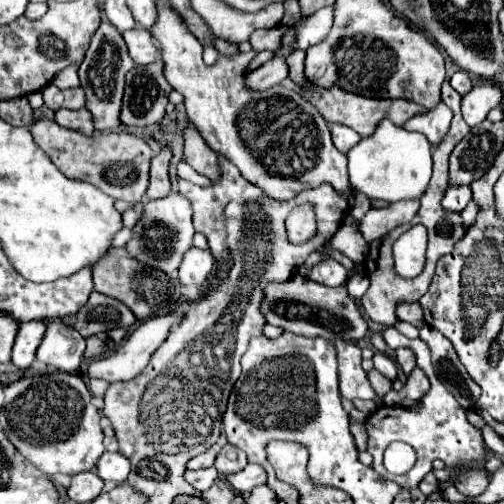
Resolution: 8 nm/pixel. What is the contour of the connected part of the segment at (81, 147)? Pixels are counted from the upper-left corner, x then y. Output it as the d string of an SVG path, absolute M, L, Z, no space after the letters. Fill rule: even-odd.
M36 119L30 125L30 133L36 139L36 145L40 145L40 149L66 177L84 179L110 197L130 203L138 203L146 195L150 159L154 153L144 139L126 131L94 133L92 137L86 137L80 131L60 127L56 121L50 119Z

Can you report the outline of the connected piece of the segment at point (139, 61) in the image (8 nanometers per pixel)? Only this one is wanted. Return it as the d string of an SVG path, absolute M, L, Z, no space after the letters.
M138 27L138 29L130 29L124 31L124 41L128 45L128 53L132 57L132 61L136 65L148 65L154 61L156 55L156 47L152 43L152 35L150 31Z

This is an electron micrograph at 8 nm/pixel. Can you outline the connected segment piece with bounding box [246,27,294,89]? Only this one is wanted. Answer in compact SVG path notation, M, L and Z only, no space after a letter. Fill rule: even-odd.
M292 27L286 31L284 39L282 39L282 49L276 53L276 57L268 63L264 63L262 67L258 67L256 71L252 71L246 79L248 79L248 87L252 89L268 89L274 87L278 83L282 83L288 77L288 65L286 65L286 57L292 53L290 45L292 45Z

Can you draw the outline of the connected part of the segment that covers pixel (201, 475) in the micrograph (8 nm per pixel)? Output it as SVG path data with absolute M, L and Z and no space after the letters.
M210 467L210 469L200 469L200 471L186 471L184 477L196 491L208 491L212 483L220 477L220 473L216 471L216 467Z

